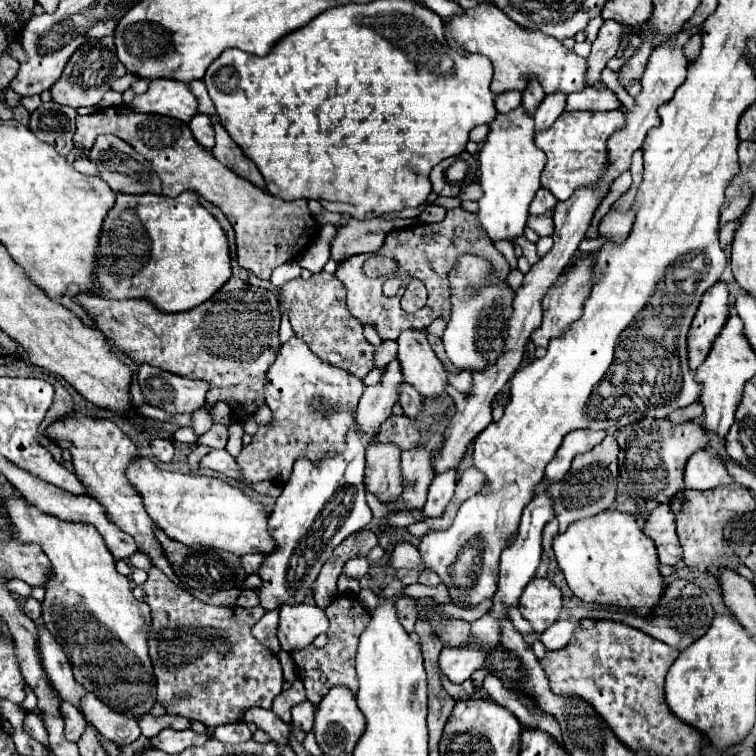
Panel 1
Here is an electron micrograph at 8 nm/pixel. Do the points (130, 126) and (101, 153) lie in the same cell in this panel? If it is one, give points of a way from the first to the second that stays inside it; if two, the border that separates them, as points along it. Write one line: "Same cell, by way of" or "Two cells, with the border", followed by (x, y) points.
Two cells, with the border (88, 157), (96, 138), (99, 135), (112, 133), (119, 136), (122, 140), (129, 142), (138, 154), (142, 154), (146, 160), (149, 160), (158, 176)

